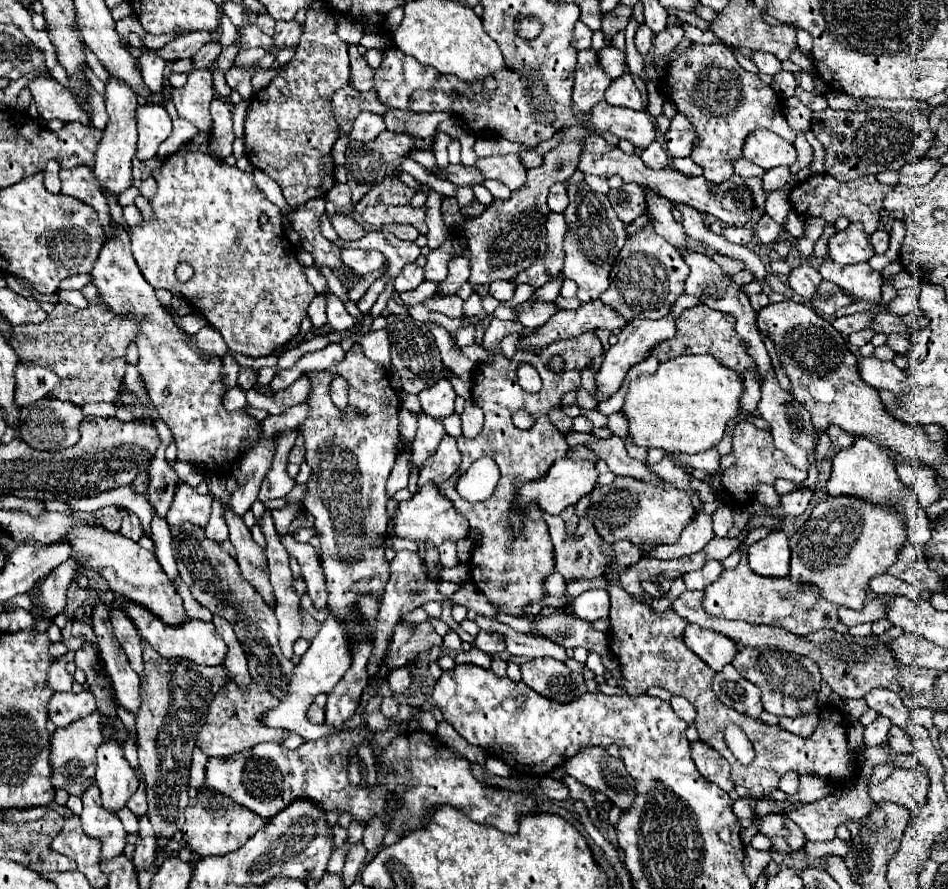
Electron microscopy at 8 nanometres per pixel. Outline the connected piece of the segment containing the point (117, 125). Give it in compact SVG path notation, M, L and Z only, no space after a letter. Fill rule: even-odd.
M108 78L106 82L106 112L110 116L108 126L104 130L104 138L98 146L98 162L94 166L94 174L102 190L110 190L114 196L130 188L132 182L132 160L136 154L136 120L134 110L138 106L134 90L126 86L126 82L118 82L118 78Z

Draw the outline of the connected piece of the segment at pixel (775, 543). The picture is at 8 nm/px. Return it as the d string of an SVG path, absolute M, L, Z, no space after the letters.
M782 530L748 548L748 566L758 576L782 578L790 572L790 546Z

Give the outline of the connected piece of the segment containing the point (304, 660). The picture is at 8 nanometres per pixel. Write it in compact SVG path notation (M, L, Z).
M332 614L328 616L328 620L322 624L320 632L316 634L316 638L312 640L310 648L306 650L306 654L300 658L300 662L294 668L294 674L290 678L290 686L284 698L280 698L280 704L274 706L272 710L268 710L262 716L264 726L270 728L282 728L282 730L290 730L300 734L304 740L316 740L331 734L333 731L327 725L310 724L310 720L306 718L306 710L310 708L312 700L318 694L328 694L338 680L344 676L344 672L350 668L350 648L348 648L348 638L346 638L346 630L344 624L338 622Z

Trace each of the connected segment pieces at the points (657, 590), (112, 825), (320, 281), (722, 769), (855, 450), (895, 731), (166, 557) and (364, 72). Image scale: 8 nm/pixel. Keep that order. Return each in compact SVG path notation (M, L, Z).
M642 580L642 588L650 598L664 598L666 592L654 580Z
M96 784L84 792L82 802L84 802L84 810L80 814L82 830L86 832L86 836L98 838L102 842L100 862L112 860L118 854L122 854L126 846L126 832L122 828L120 818L114 812L108 812L102 808Z
M304 268L306 270L306 278L308 278L308 282L314 286L314 290L318 292L318 294L322 294L322 292L330 292L328 290L328 282L326 282L326 278L320 274L320 272L310 272L310 268Z
M700 740L692 742L690 744L690 750L692 750L692 760L694 760L698 772L706 780L718 784L724 792L734 790L734 784L730 780L730 764L718 752L714 752L712 748L708 748Z
M854 438L854 446L834 454L832 474L830 474L830 480L826 482L826 492L830 496L854 496L874 506L894 508L902 518L906 518L910 544L926 544L930 540L930 522L924 508L918 502L916 492L900 482L888 448L878 446L868 438Z
M892 726L892 728L890 728L890 732L888 732L888 746L890 746L896 754L914 756L914 746L912 746L910 736L906 734L906 730L902 730L902 728L898 728L898 726Z
M156 514L152 518L152 542L154 542L154 552L156 552L160 566L164 568L168 578L174 580L178 576L178 568L172 556L172 538L170 538L168 522L164 518L158 518Z
M348 46L348 54L350 54L350 86L354 86L356 90L368 92L374 86L374 72L368 68L364 56L358 52L356 46Z

